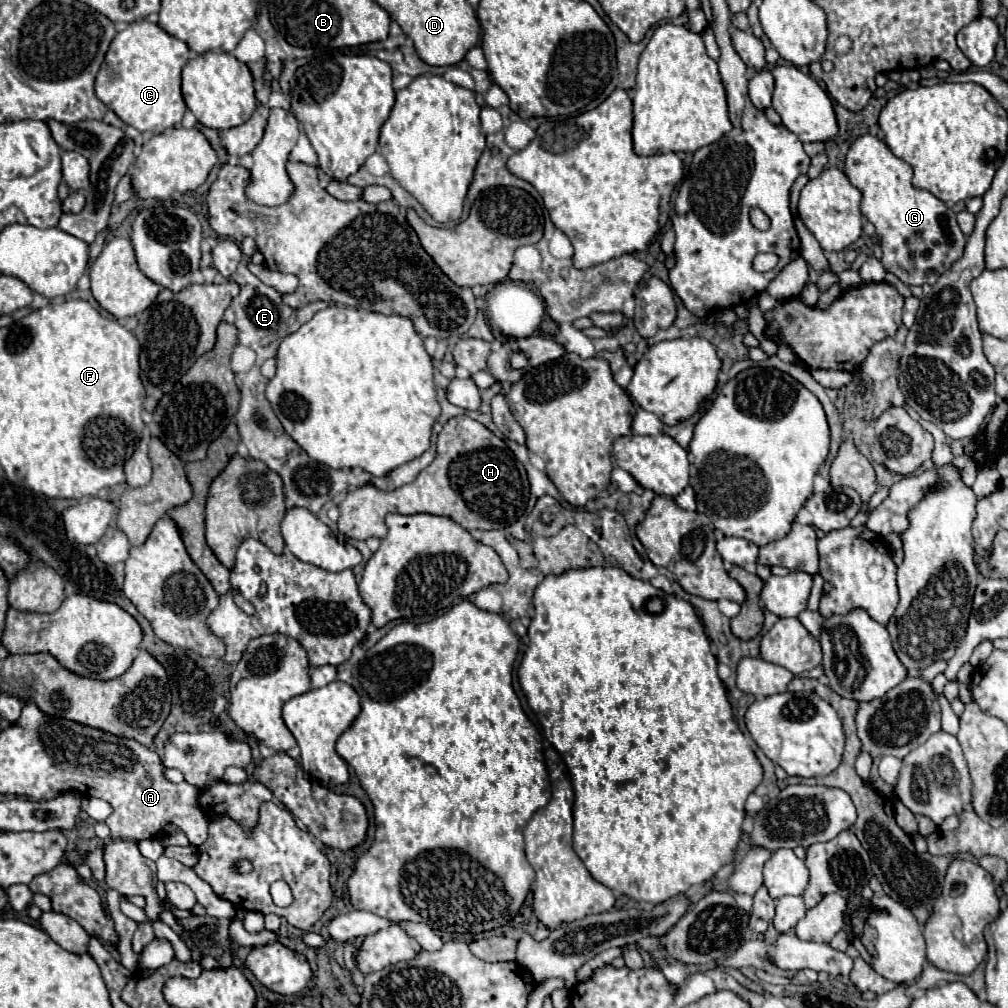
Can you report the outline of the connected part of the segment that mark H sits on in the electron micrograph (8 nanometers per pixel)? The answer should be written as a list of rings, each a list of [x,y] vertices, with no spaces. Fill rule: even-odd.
[[[455,416],[439,432],[435,460],[425,470],[421,470],[421,474],[413,482],[409,482],[393,492],[377,490],[371,484],[351,490],[345,496],[345,500],[339,504],[339,512],[341,512],[339,532],[345,534],[347,538],[355,538],[355,540],[367,540],[371,536],[383,538],[385,536],[385,516],[389,512],[397,512],[397,514],[427,512],[427,514],[435,514],[435,516],[447,516],[453,522],[457,522],[459,526],[463,526],[465,530],[473,530],[473,528],[495,530],[495,528],[505,528],[505,526],[517,522],[527,508],[527,500],[529,500],[529,482],[527,482],[525,468],[513,456],[513,452],[503,442],[503,438],[495,436],[481,422],[477,422],[469,416]]]

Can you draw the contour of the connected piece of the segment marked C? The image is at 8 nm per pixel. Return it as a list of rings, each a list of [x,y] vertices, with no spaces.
[[[149,20],[133,22],[121,30],[97,73],[95,94],[125,124],[151,134],[161,134],[181,122],[187,106],[181,96],[181,70],[189,60],[185,42],[169,36]]]

